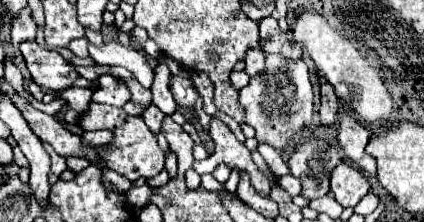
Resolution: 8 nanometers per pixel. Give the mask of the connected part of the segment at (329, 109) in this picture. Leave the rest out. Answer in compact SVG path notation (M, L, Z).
M320 79L322 85L322 103L320 103L320 119L322 125L334 125L336 121L336 111L338 111L338 97L334 95L334 89L328 81Z

